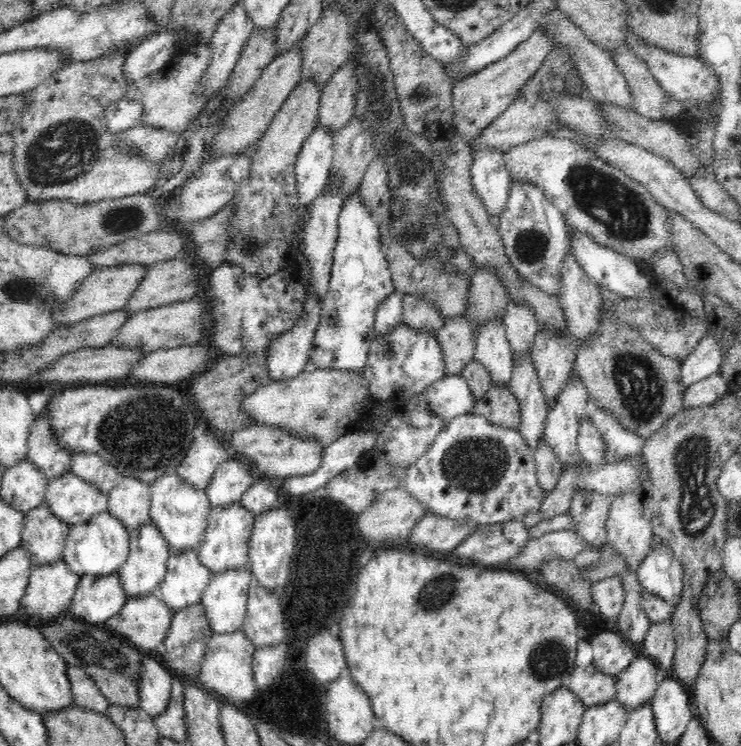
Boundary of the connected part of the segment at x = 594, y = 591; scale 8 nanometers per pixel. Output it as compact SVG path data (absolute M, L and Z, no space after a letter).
M618 576L615 579L591 583L591 596L593 597L594 603L599 607L599 613L602 615L602 619L608 622L610 628L616 628L625 601L622 577Z

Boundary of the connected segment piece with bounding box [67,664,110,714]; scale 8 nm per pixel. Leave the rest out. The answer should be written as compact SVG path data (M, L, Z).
M70 664L67 666L67 674L72 685L74 704L94 712L107 714L110 704L89 674L83 668Z

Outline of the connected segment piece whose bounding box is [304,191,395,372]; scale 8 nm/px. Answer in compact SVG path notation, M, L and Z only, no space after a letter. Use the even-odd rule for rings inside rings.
M359 191L343 200L338 228L329 289L324 296L320 324L314 332L310 360L304 368L306 372L320 367L362 372L371 340L375 337L378 306L395 290L390 265L381 249L379 227L372 220Z

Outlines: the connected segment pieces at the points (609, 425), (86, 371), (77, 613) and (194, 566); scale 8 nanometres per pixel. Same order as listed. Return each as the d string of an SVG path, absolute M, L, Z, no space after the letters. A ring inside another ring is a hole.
M600 408L590 414L593 425L600 431L604 439L607 454L606 463L620 462L626 457L641 455L644 446L644 439L638 436L638 433L630 431L610 412Z
M110 342L103 348L86 347L76 352L70 352L54 361L48 368L40 372L44 382L58 382L58 384L104 384L112 378L124 380L146 354L141 350L118 347Z
M117 572L82 575L68 614L76 620L102 625L122 611L127 597Z
M192 549L171 551L167 562L165 578L162 580L160 586L158 586L157 593L167 607L171 609L174 616L176 611L200 602L212 575L211 570L202 565L196 551Z

